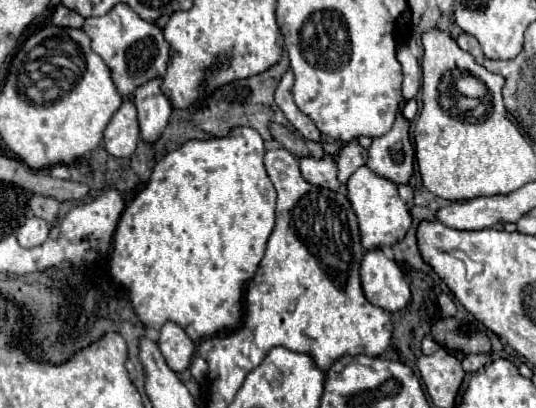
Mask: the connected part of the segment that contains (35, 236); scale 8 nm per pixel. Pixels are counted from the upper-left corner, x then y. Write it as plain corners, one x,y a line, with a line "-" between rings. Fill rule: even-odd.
28,218
16,230
16,238
22,248
34,248
48,238
48,232
50,232
50,226
42,218

